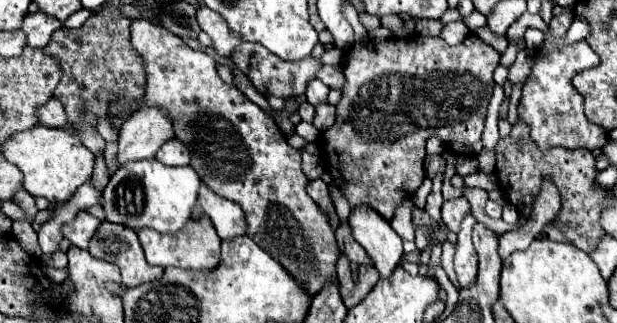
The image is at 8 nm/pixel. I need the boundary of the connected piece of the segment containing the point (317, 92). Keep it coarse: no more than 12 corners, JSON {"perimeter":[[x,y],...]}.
{"perimeter":[[320,79],[308,83],[306,101],[310,105],[326,103],[328,87]]}

